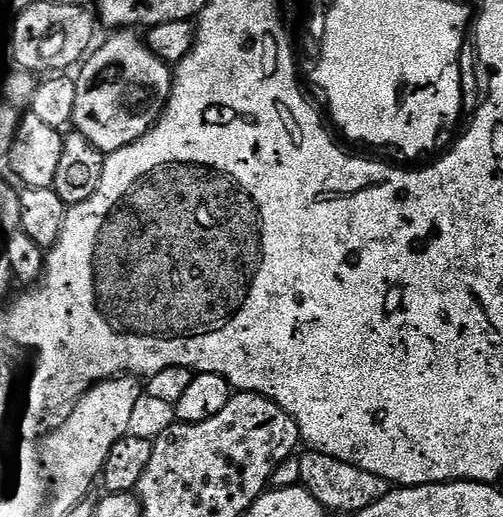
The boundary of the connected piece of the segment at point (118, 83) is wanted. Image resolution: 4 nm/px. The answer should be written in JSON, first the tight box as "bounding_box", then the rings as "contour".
{"bounding_box":[72,30,174,153],"contour":[[[120,30],[101,43],[83,65],[84,80],[72,124],[102,153],[117,152],[144,137],[160,120],[172,93],[174,72],[132,30]]]}

